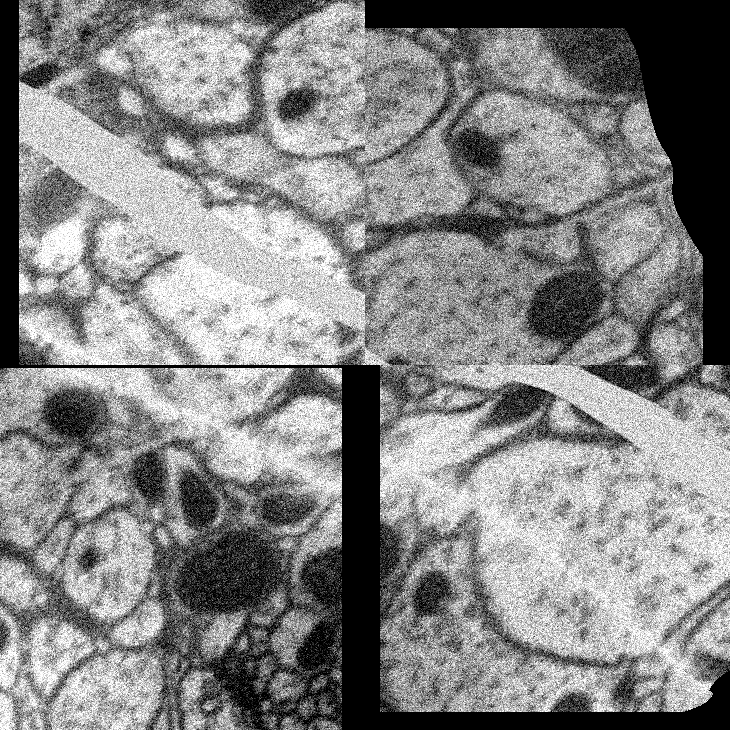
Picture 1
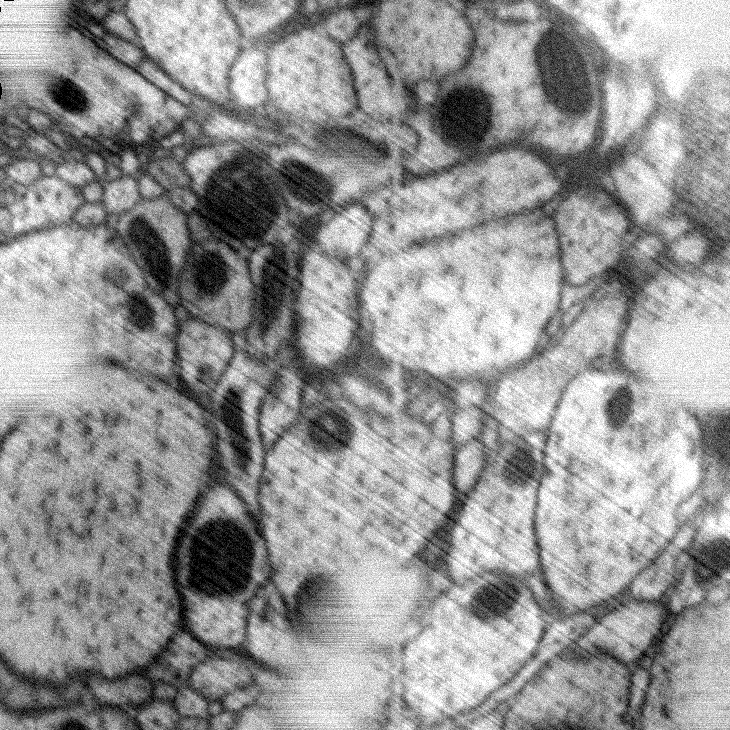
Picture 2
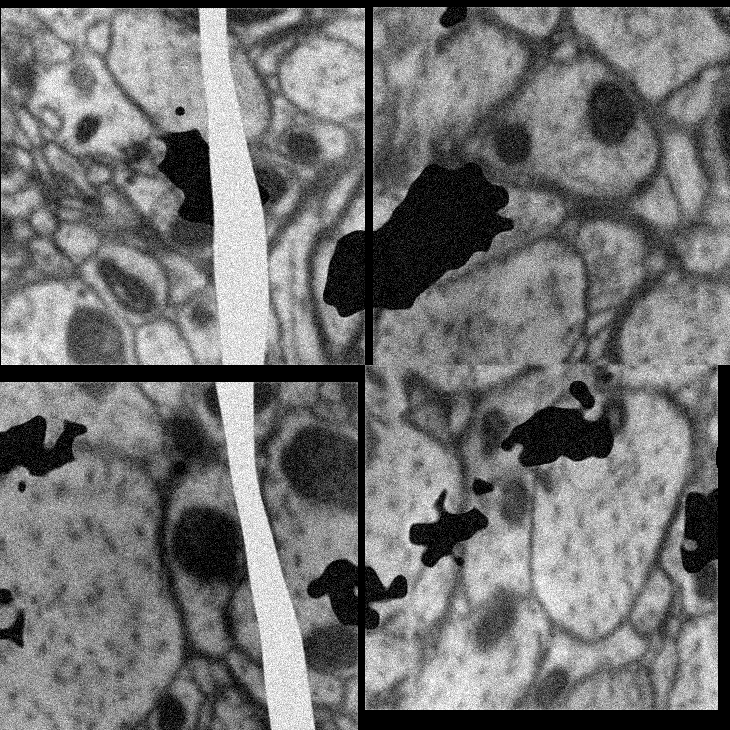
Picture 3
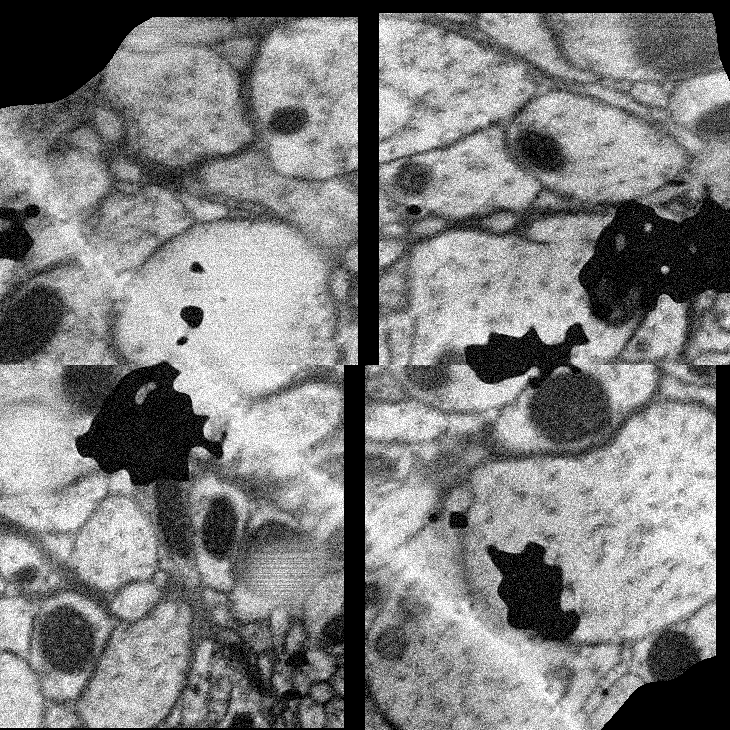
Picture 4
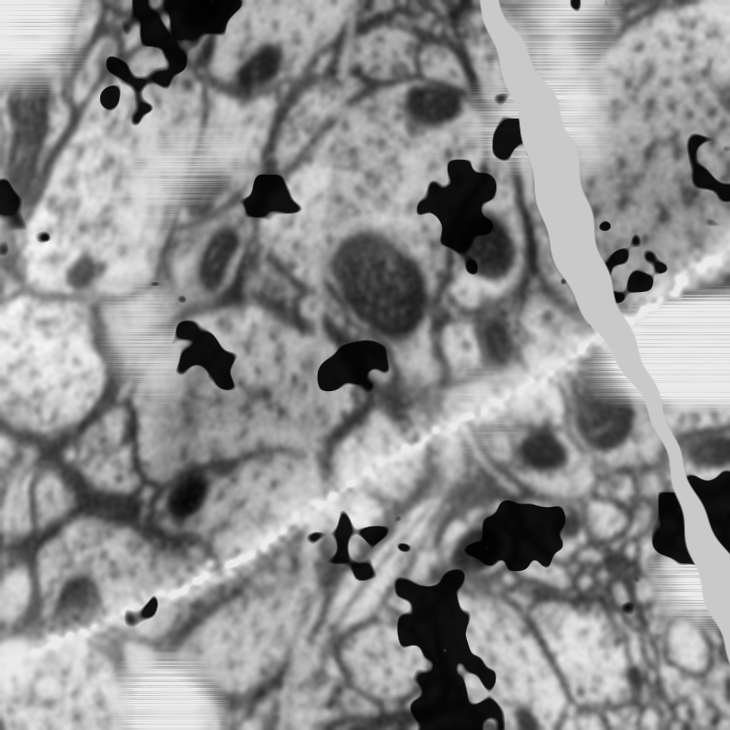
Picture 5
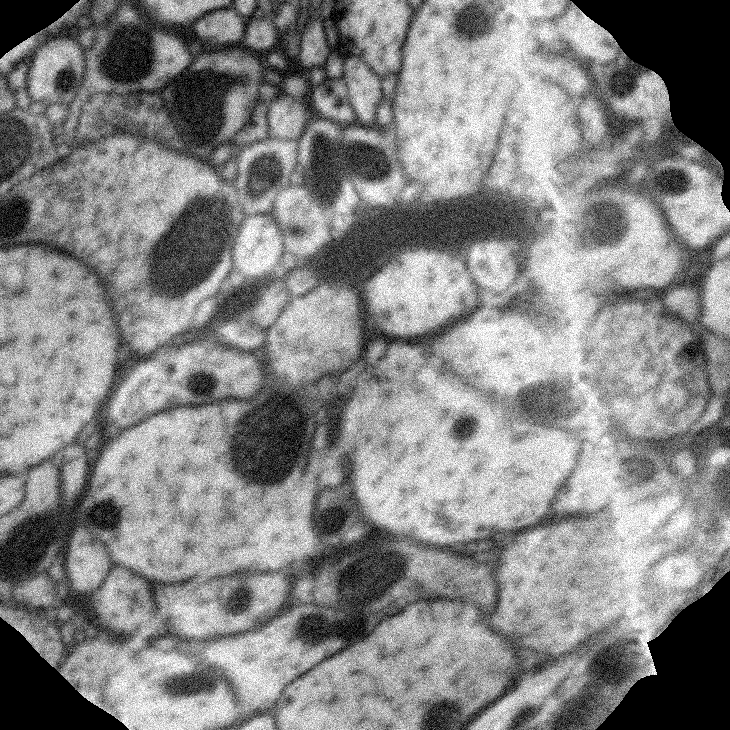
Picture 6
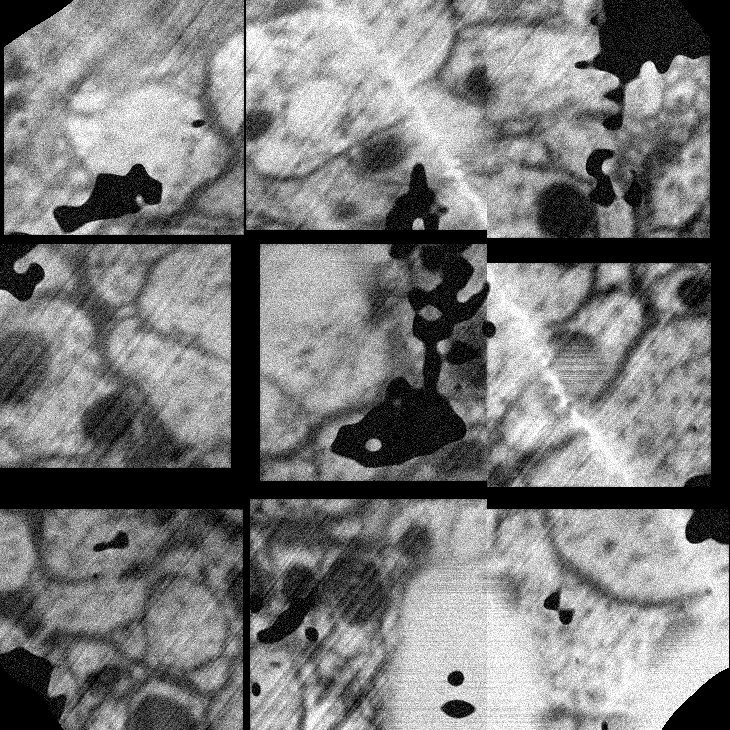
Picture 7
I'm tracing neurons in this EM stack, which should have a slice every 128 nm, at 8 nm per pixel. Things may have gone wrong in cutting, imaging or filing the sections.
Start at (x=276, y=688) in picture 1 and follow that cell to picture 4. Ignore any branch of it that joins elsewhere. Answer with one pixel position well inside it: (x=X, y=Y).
(x=317, y=665)

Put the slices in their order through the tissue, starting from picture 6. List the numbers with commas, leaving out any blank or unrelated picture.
6, 5, 3, 7, 4, 2, 1

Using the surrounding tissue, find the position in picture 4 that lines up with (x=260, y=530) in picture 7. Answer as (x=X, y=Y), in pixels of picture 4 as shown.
(x=203, y=482)

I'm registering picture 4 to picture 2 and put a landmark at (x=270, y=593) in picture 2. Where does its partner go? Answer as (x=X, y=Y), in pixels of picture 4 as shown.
(x=616, y=356)

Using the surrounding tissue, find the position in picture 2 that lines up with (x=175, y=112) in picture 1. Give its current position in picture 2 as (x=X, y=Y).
(x=663, y=280)

